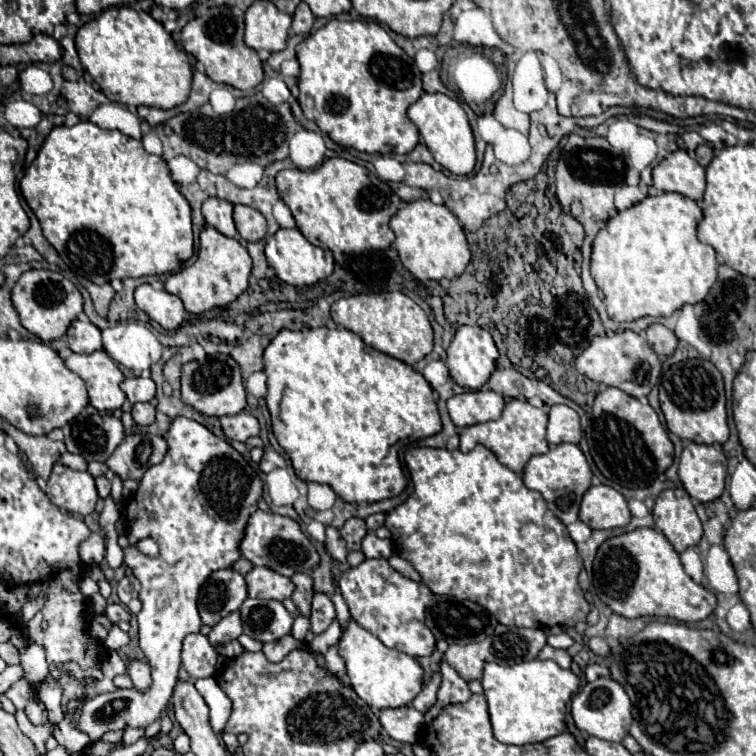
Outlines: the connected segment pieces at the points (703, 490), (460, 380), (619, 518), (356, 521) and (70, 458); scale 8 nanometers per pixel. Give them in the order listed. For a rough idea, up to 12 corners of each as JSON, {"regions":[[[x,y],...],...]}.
{"regions":[[[690,442],[678,476],[692,498],[714,502],[726,486],[718,446]],[[460,326],[446,354],[454,382],[480,390],[498,360],[492,334]],[[592,486],[580,520],[592,530],[624,528],[630,510],[612,486]],[[350,518],[340,534],[348,550],[360,550],[366,536],[362,518]],[[70,454],[60,456],[60,464],[72,470],[86,470],[82,456]]]}

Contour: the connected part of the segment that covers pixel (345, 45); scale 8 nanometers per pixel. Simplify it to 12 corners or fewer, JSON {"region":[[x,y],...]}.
{"region":[[378,22],[296,46],[300,108],[336,144],[408,154],[422,72]]}

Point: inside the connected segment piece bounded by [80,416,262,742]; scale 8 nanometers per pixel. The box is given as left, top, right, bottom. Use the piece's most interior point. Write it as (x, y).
(199, 467)

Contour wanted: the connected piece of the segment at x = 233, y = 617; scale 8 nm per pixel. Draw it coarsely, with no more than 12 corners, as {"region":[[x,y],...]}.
{"region":[[240,612],[222,618],[208,640],[212,646],[220,640],[232,640],[242,634]]}

